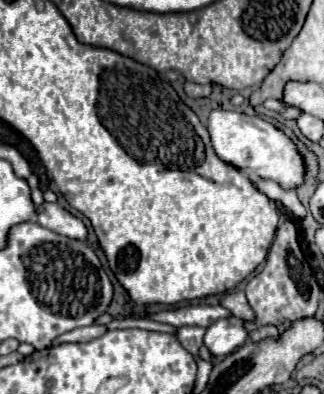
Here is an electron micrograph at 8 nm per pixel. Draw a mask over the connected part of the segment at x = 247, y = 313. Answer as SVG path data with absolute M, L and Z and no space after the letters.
M234 292L234 294L226 294L220 304L226 304L226 308L232 312L232 314L238 314L242 320L248 320L248 322L254 322L256 320L256 314L254 310L248 306L248 300L244 296L244 292Z

